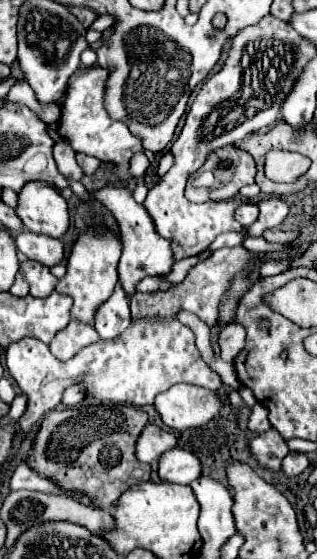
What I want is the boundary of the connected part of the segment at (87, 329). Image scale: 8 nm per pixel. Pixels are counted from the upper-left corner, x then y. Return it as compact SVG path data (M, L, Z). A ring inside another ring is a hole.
M73 320L73 322L69 322L67 328L63 328L61 332L55 334L49 348L57 360L69 360L81 348L85 348L97 340L99 340L99 334L95 332L93 326L87 326L87 324Z

